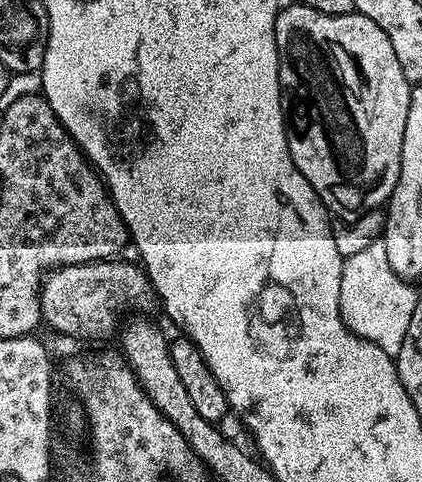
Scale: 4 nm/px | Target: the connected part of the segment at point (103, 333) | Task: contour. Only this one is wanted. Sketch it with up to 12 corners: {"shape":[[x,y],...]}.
{"shape":[[140,263],[68,264],[41,282],[42,321],[105,340],[155,293]]}

